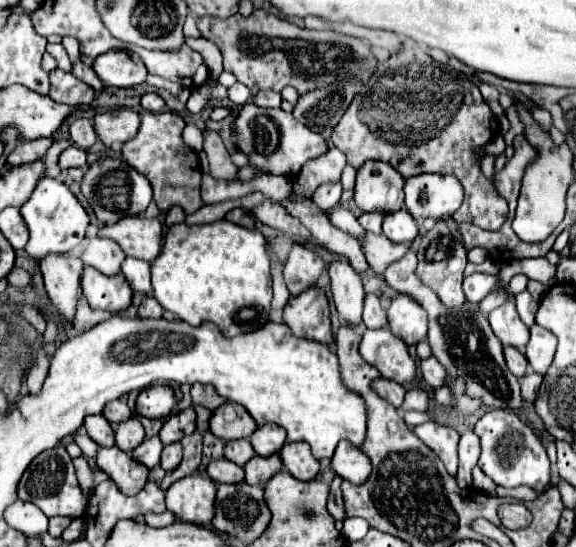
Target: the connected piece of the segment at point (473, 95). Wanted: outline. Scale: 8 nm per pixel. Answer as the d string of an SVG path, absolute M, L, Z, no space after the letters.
M407 39L403 51L383 61L373 77L353 97L351 107L333 129L331 141L347 155L347 161L355 167L361 167L367 159L381 159L391 163L405 179L421 173L455 175L465 189L465 203L453 215L453 219L457 223L473 223L481 229L499 229L507 217L507 201L503 201L493 183L483 175L481 161L477 157L483 155L485 143L493 141L497 135L499 121L483 101L479 87L473 85L465 73L437 63L423 47Z

